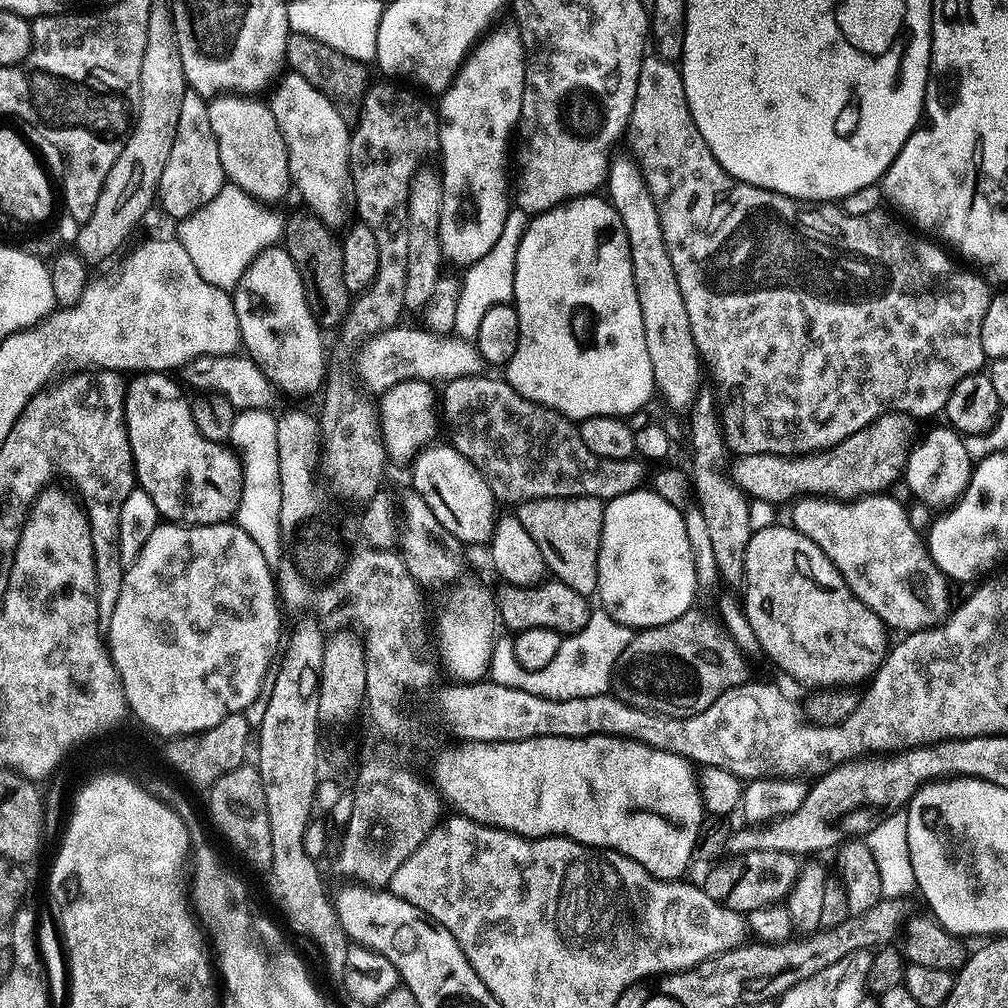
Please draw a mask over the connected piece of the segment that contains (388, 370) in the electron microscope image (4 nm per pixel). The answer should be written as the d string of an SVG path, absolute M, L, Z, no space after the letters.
M397 326L391 328L390 331L373 336L359 351L360 358L356 366L360 370L360 376L364 379L365 384L377 394L383 394L395 384L404 383L407 380L425 380L429 382L440 380L439 382L447 382L466 378L467 376L479 376L485 371L484 359L480 357L480 352L473 341L461 340L455 334L438 336L434 332L429 332L427 327L424 326L420 326L420 328L404 327Z

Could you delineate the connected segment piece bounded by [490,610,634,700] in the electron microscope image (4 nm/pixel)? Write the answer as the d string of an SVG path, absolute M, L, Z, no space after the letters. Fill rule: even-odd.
M603 610L593 611L592 617L573 636L564 636L560 642L554 662L537 672L523 668L516 661L516 651L512 640L497 639L492 646L490 676L497 684L505 684L547 700L570 700L603 696L613 687L614 673L620 663L620 655L630 646L633 629L619 624Z

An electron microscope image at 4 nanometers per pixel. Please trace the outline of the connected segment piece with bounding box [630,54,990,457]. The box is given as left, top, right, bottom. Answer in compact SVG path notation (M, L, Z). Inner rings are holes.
M657 54L645 55L642 70L638 70L638 90L634 94L630 136L631 132L631 151L636 163L640 165L644 181L660 215L666 250L670 254L670 262L674 262L674 274L678 274L678 290L682 290L686 314L690 314L690 330L694 334L696 348L707 365L709 362L712 366L720 388L728 399L722 404L722 422L726 443L737 457L746 454L798 456L833 448L838 442L850 438L850 434L858 434L858 430L875 422L885 410L899 405L896 403L911 390L912 384L916 388L924 388L925 410L939 413L950 398L954 386L958 386L962 378L985 367L982 318L986 314L990 291L988 292L988 284L982 277L959 268L955 264L957 261L939 243L915 231L907 232L902 225L896 224L894 217L887 216L884 210L851 216L836 206L813 206L803 200L796 200L793 196L735 180L718 162L706 138L702 138L686 102L686 86L680 77L679 67L673 61L664 60Z

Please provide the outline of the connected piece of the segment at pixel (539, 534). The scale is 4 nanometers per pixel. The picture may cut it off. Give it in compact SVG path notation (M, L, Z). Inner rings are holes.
M562 498L561 500L531 500L515 509L526 532L542 552L545 569L555 579L566 582L570 590L589 598L597 595L598 550L602 542L602 518L605 501L594 498Z

